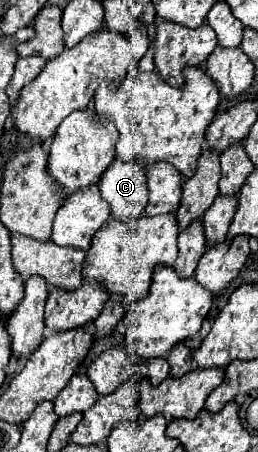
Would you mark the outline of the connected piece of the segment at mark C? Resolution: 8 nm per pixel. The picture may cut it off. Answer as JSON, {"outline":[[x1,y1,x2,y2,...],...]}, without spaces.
{"outline":[[116,158,102,174,98,186,102,198,110,204,114,218,128,222,144,212,146,176,138,162,124,162,122,158]]}

